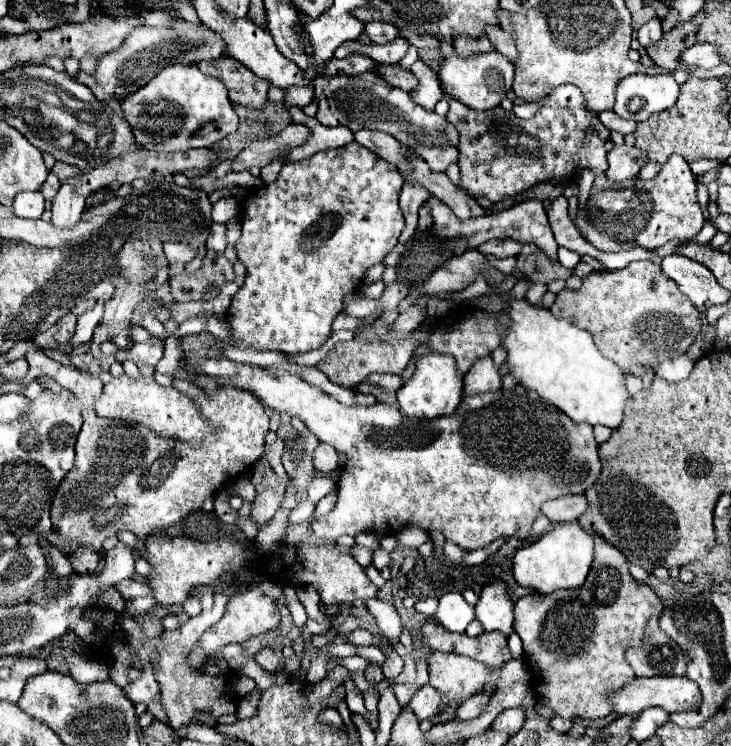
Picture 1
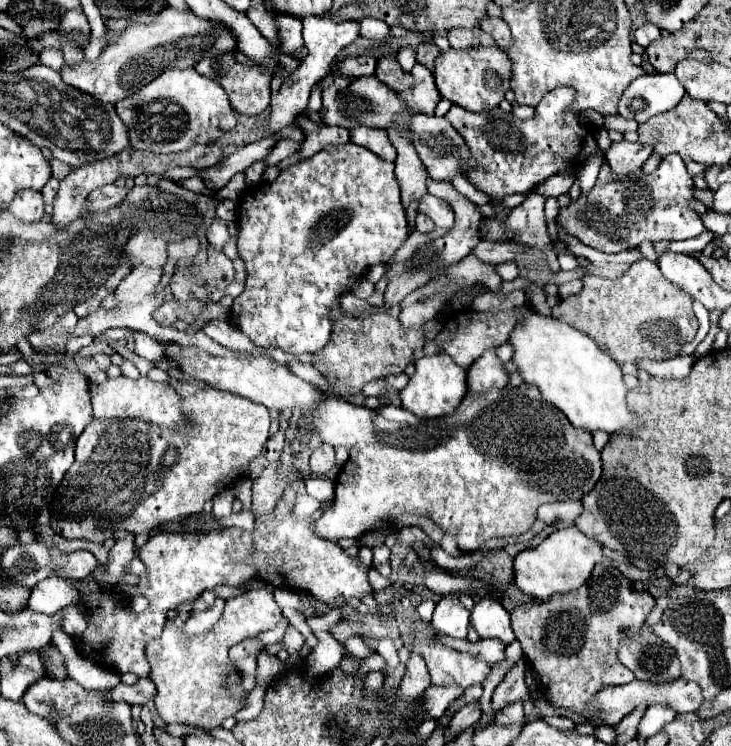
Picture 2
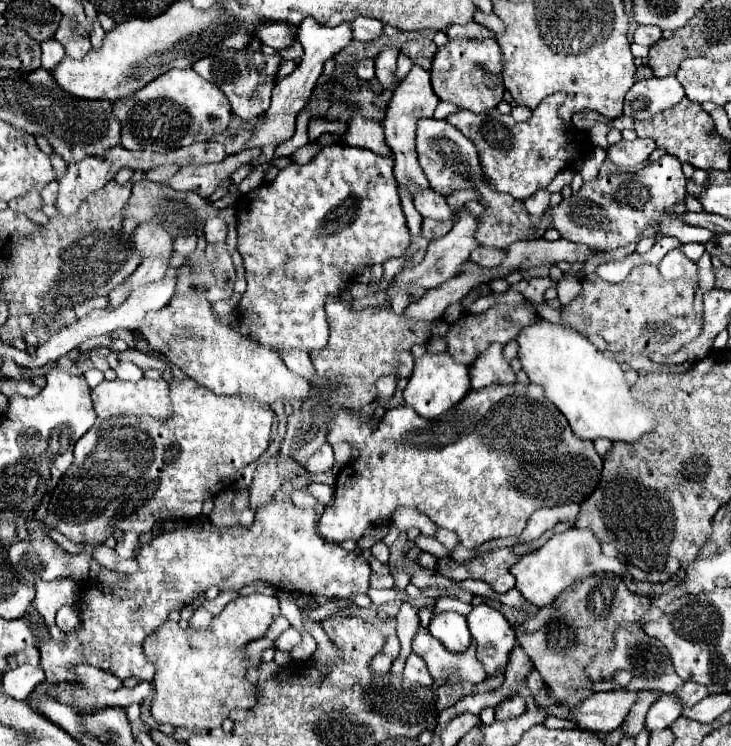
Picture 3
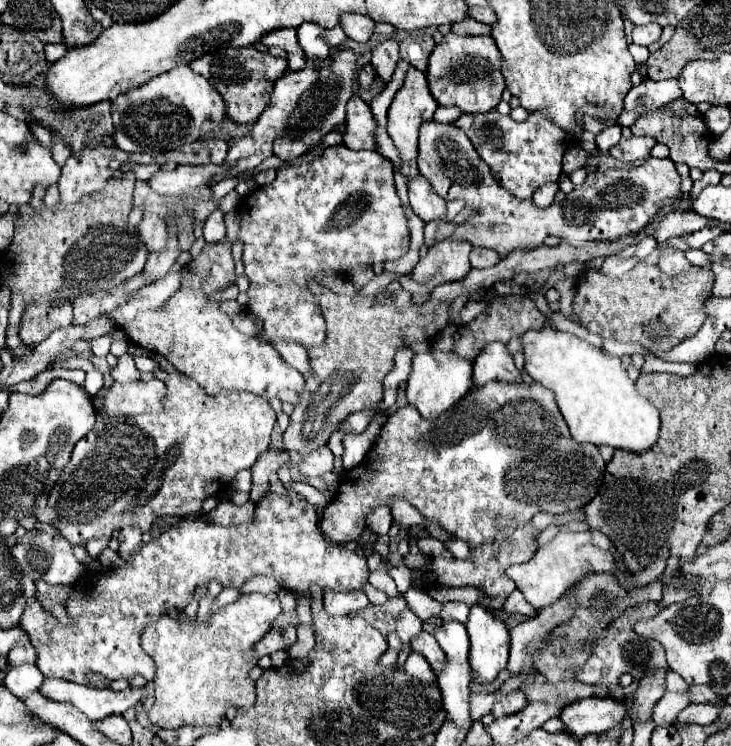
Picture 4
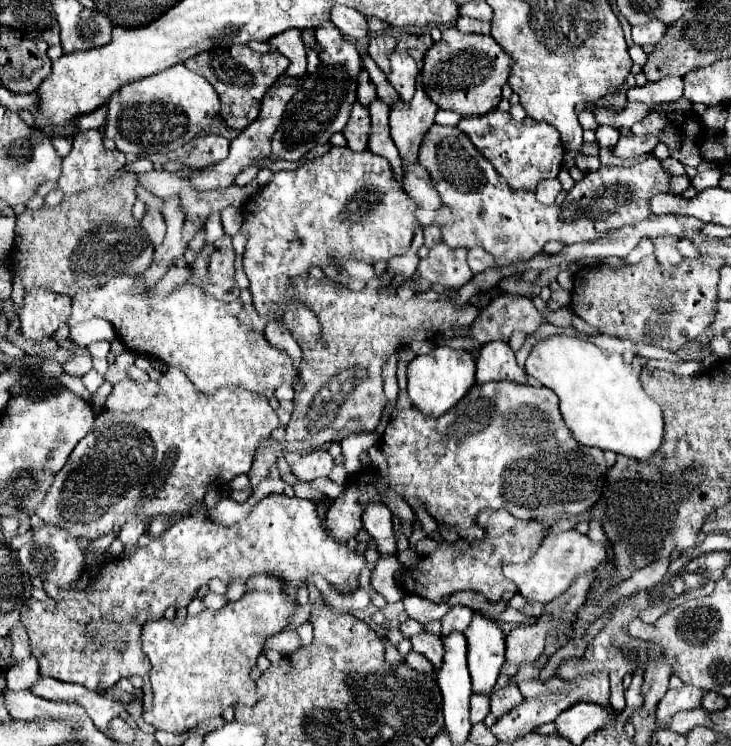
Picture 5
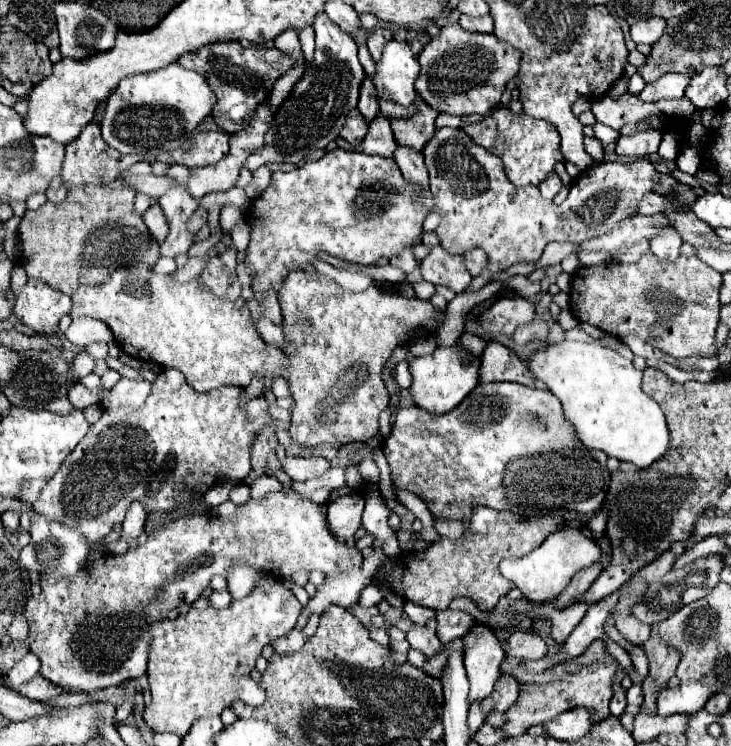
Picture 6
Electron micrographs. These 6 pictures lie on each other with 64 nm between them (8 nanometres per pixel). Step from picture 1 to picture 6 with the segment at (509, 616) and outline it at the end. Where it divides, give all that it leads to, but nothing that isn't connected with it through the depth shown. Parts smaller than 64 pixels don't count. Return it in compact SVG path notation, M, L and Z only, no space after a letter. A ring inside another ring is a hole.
M476 624L464 636L464 664L470 680L470 702L492 694L494 682L500 676L504 650L494 630L486 624Z

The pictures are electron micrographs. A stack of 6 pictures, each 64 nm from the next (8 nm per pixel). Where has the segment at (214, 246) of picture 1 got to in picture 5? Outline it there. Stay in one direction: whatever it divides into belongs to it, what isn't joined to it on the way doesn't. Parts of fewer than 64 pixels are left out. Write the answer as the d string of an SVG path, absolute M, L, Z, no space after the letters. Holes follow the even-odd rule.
M214 212L214 214L208 216L204 232L206 232L206 242L208 244L212 244L212 242L216 242L218 238L224 236L224 230L222 230L222 224L220 224L220 212Z

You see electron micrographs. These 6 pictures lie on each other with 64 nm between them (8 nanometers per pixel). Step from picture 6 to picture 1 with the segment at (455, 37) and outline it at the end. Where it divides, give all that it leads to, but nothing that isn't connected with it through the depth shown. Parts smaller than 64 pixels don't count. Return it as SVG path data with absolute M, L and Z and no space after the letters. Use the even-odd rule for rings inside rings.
M488 52L480 56L470 58L444 58L440 72L438 72L440 84L446 94L450 94L456 100L462 100L462 104L474 108L474 110L490 110L494 106L500 106L500 100L512 90L514 80L514 64L500 56L498 52Z

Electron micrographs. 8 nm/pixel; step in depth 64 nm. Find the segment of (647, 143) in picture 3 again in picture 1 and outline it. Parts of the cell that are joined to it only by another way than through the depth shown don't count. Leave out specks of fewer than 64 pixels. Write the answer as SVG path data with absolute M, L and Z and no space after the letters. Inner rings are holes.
M626 144L614 146L608 152L606 176L614 186L620 186L620 184L636 178L644 164L646 164L646 160L642 160L642 152L638 152L638 148L626 146Z

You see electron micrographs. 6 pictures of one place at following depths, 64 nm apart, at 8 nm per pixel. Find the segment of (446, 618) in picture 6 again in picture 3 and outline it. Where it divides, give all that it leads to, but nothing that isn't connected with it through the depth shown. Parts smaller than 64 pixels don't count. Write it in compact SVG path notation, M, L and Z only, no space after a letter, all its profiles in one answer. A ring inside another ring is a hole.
M438 598L434 612L444 612L444 610L456 610L456 612L462 612L464 616L468 616L468 612L472 610L472 604L462 602L458 598Z

